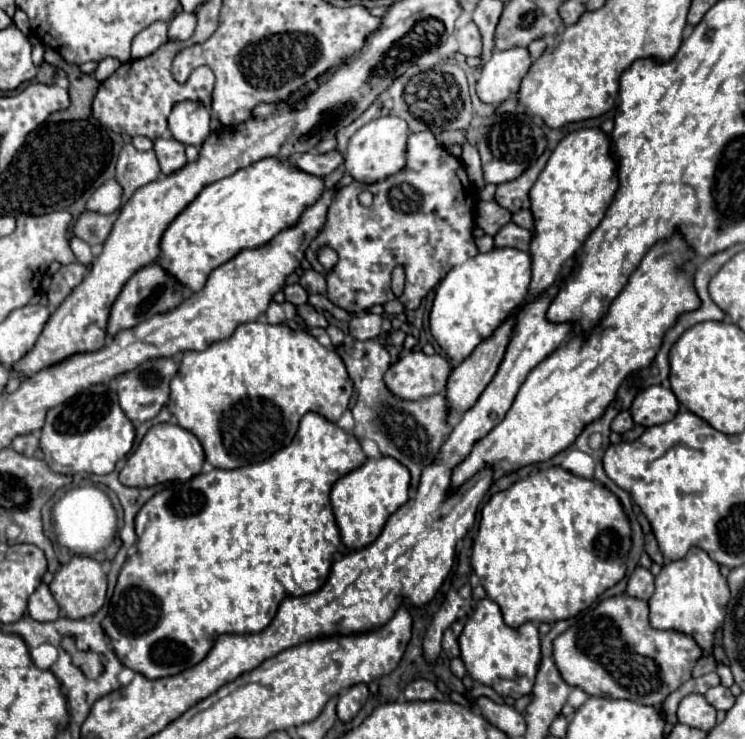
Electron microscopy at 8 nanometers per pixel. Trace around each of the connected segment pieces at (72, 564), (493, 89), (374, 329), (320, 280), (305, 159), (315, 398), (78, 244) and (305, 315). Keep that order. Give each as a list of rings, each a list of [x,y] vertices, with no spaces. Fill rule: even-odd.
[[[75,555],[71,557],[69,563],[65,563],[57,573],[55,579],[49,585],[55,601],[61,607],[61,613],[69,619],[83,619],[89,615],[95,615],[105,601],[105,593],[107,593],[107,577],[101,571],[101,563],[95,561],[93,557],[83,557],[83,555]]]
[[[527,49],[495,51],[487,63],[483,63],[475,91],[483,103],[499,105],[511,95],[517,95],[519,83],[531,69],[531,57]]]
[[[377,313],[353,315],[349,319],[349,333],[357,341],[367,341],[367,339],[379,337],[379,333],[381,333],[381,315],[377,315]]]
[[[313,269],[305,270],[299,283],[307,293],[325,293],[325,277]]]
[[[337,149],[329,153],[301,153],[293,157],[293,161],[299,169],[317,177],[325,177],[343,163],[343,153],[339,153]]]
[[[253,321],[239,325],[229,339],[215,341],[205,351],[185,351],[181,367],[171,381],[167,407],[177,423],[201,441],[205,457],[213,467],[237,469],[265,461],[279,449],[287,447],[307,411],[321,413],[333,423],[339,421],[341,413],[349,407],[351,395],[353,381],[345,363],[333,349],[323,347],[313,335],[301,329],[295,331],[285,323],[269,325]]]
[[[71,239],[71,249],[77,255],[77,261],[83,265],[91,265],[93,261],[93,253],[91,253],[91,245],[81,241],[81,239]]]
[[[305,303],[305,305],[297,305],[297,313],[299,317],[309,325],[309,327],[327,327],[327,319],[323,317],[323,313],[319,313],[313,305]]]

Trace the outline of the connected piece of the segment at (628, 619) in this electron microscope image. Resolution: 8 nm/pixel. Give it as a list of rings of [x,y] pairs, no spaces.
[[[627,593],[615,595],[599,601],[597,607],[585,611],[575,625],[571,625],[565,633],[561,633],[553,641],[553,659],[557,669],[561,669],[561,677],[573,687],[581,687],[589,695],[613,697],[613,699],[629,699],[641,705],[659,707],[669,693],[679,689],[685,681],[691,679],[691,671],[701,657],[701,647],[695,639],[681,631],[659,631],[649,625],[649,607],[645,601],[629,597]]]

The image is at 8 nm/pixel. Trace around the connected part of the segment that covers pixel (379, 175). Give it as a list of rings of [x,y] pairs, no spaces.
[[[385,115],[363,125],[349,141],[345,153],[345,169],[359,183],[377,183],[385,177],[401,171],[405,167],[405,145],[407,145],[407,125],[403,119]]]

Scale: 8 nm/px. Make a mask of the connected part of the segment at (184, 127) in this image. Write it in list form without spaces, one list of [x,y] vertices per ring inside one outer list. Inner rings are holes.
[[[197,101],[177,103],[169,115],[169,131],[175,141],[199,147],[211,133],[211,111]]]

